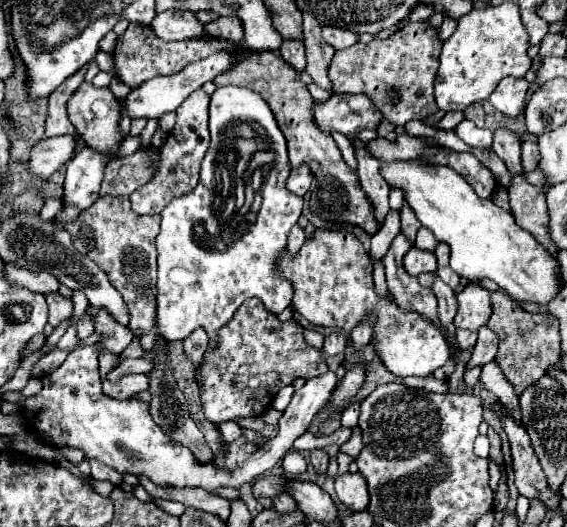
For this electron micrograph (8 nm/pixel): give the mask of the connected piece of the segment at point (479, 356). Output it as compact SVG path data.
M487 326L479 328L479 338L477 338L477 344L473 348L473 354L471 354L471 360L467 362L467 370L475 368L475 366L483 366L487 362L491 362L497 354L497 334L493 330L489 330Z

